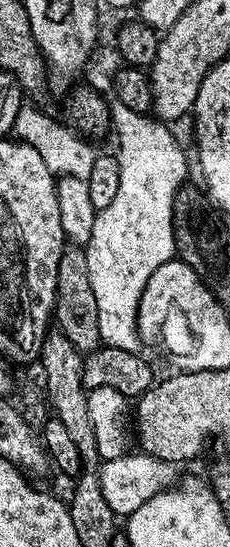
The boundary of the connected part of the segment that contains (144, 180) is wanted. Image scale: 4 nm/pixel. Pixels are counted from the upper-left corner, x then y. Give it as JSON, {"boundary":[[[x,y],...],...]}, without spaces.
{"boundary":[[[113,100],[110,105],[110,129],[116,132],[120,140],[121,178],[118,195],[111,200],[110,207],[97,212],[94,219],[93,234],[86,246],[88,266],[90,267],[90,283],[94,287],[94,299],[98,299],[98,327],[100,340],[104,345],[113,345],[122,351],[140,353],[142,342],[136,330],[138,319],[138,303],[142,299],[142,291],[162,263],[173,260],[177,256],[176,233],[172,229],[172,204],[176,192],[189,180],[188,157],[182,146],[176,142],[169,126],[155,116],[138,111],[130,111],[126,103]]]}

